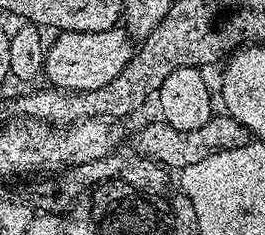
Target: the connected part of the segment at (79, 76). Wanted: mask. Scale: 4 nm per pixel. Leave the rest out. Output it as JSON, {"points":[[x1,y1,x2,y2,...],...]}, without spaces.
{"points":[[122,28,106,29,96,33,86,33,85,31,69,31,68,33,60,32,59,37,49,45,49,60,45,66,45,77,54,88,74,91,77,89,100,89,105,87,118,77,120,73,126,70,127,66,133,60,133,48,131,41,121,31]]}

